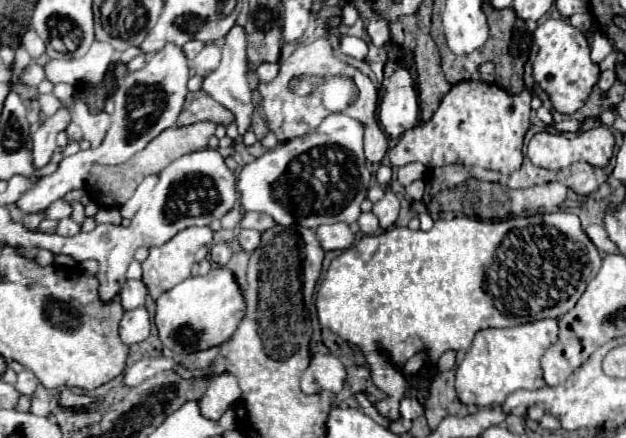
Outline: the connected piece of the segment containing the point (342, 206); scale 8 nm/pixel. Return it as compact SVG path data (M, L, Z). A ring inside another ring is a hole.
M343 112L329 114L315 130L287 140L247 164L237 180L241 206L273 216L277 224L301 224L317 228L321 224L353 224L367 196L371 172L363 154L363 124Z

